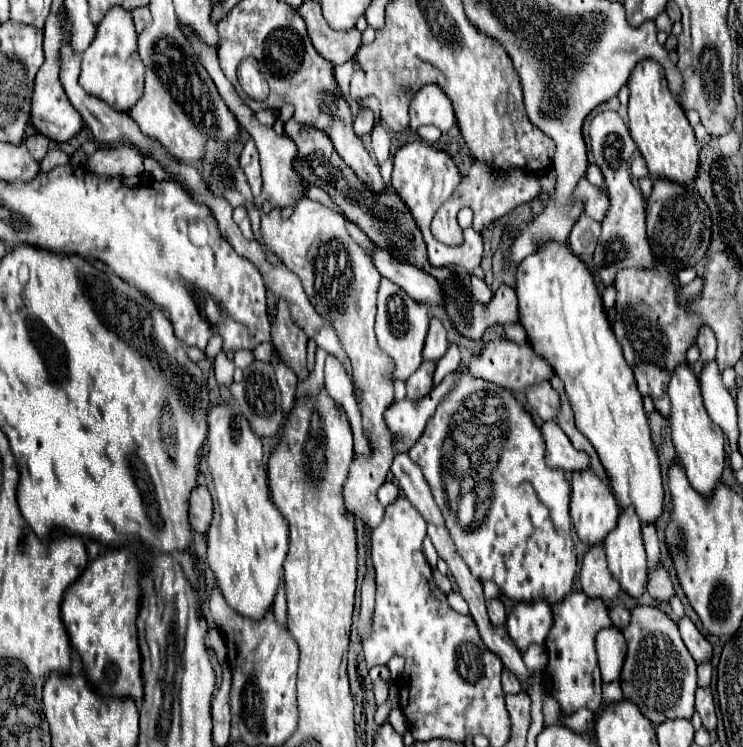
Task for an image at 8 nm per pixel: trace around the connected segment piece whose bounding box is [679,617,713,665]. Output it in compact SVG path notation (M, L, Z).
M683 617L679 621L679 631L681 631L681 637L689 649L689 653L693 655L695 663L701 665L705 661L711 661L713 657L713 647L711 643L699 633L699 629L695 627L695 623L689 619L689 617Z

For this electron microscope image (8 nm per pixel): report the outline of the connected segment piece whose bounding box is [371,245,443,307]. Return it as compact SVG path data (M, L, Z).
M373 245L373 265L381 273L381 277L399 285L407 295L427 303L429 307L437 305L443 307L443 299L439 299L439 283L427 275L425 271L417 269L415 265L397 259L391 251Z

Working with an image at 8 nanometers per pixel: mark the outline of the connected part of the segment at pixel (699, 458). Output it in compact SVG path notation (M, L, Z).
M679 365L675 369L667 391L671 397L671 417L669 417L671 439L677 449L679 463L685 469L693 489L703 497L707 497L707 495L711 497L715 485L721 481L721 473L725 467L725 433L709 417L709 413L703 405L699 381L695 379L695 375L691 375L689 365Z

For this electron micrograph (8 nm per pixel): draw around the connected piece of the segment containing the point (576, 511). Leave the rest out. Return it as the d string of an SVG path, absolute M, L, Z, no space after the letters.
M575 471L571 475L571 521L577 531L577 537L585 545L597 545L603 543L605 535L615 527L619 519L619 505L611 493L611 489L591 471Z

